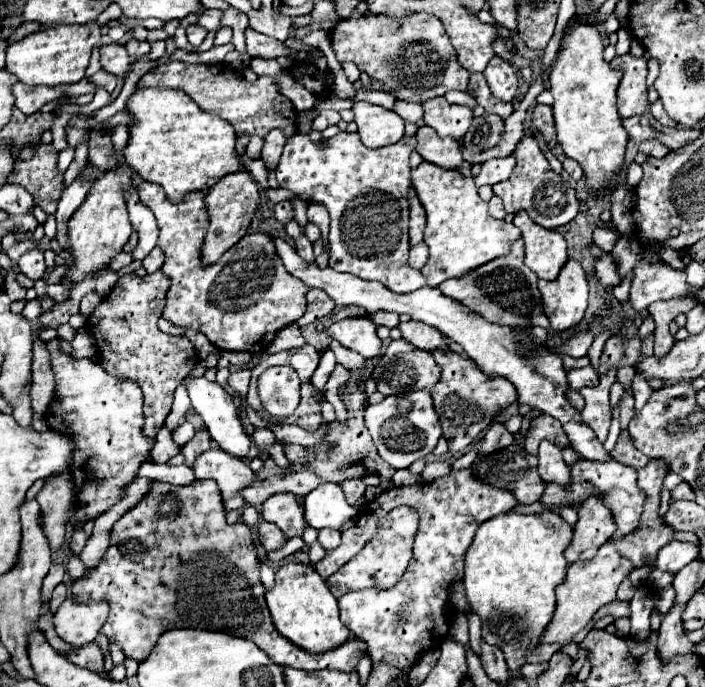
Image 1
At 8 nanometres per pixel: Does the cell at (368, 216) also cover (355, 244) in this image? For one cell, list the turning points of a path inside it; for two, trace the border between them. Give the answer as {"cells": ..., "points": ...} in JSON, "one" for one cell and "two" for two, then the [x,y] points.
{"cells":"one","points":[[371,235]]}

